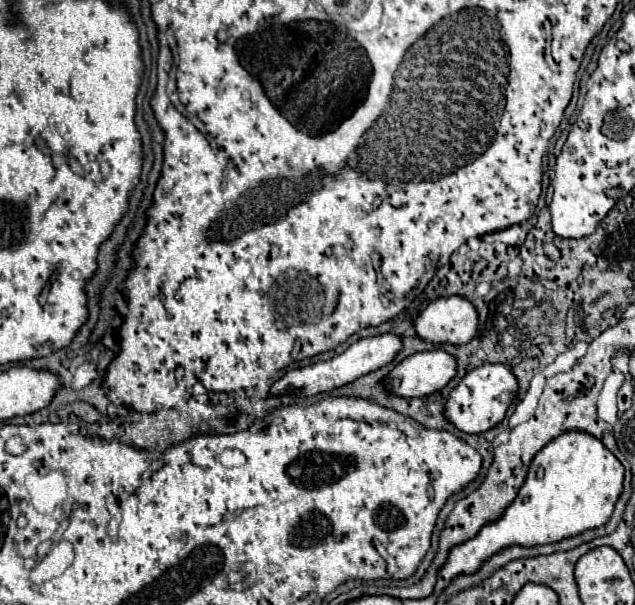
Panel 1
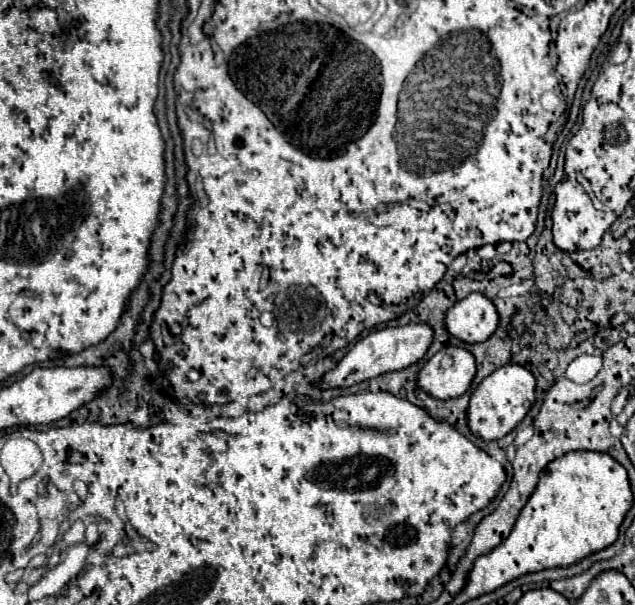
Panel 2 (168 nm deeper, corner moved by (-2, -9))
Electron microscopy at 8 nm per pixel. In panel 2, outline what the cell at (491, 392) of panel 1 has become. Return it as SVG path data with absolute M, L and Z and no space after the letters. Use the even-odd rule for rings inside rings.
M504 365L504 367L496 369L474 389L474 393L470 397L468 411L466 411L470 433L484 441L502 439L524 419L524 415L532 407L534 387L536 387L536 381L534 381L532 373L528 373L528 369L524 369L520 365Z

